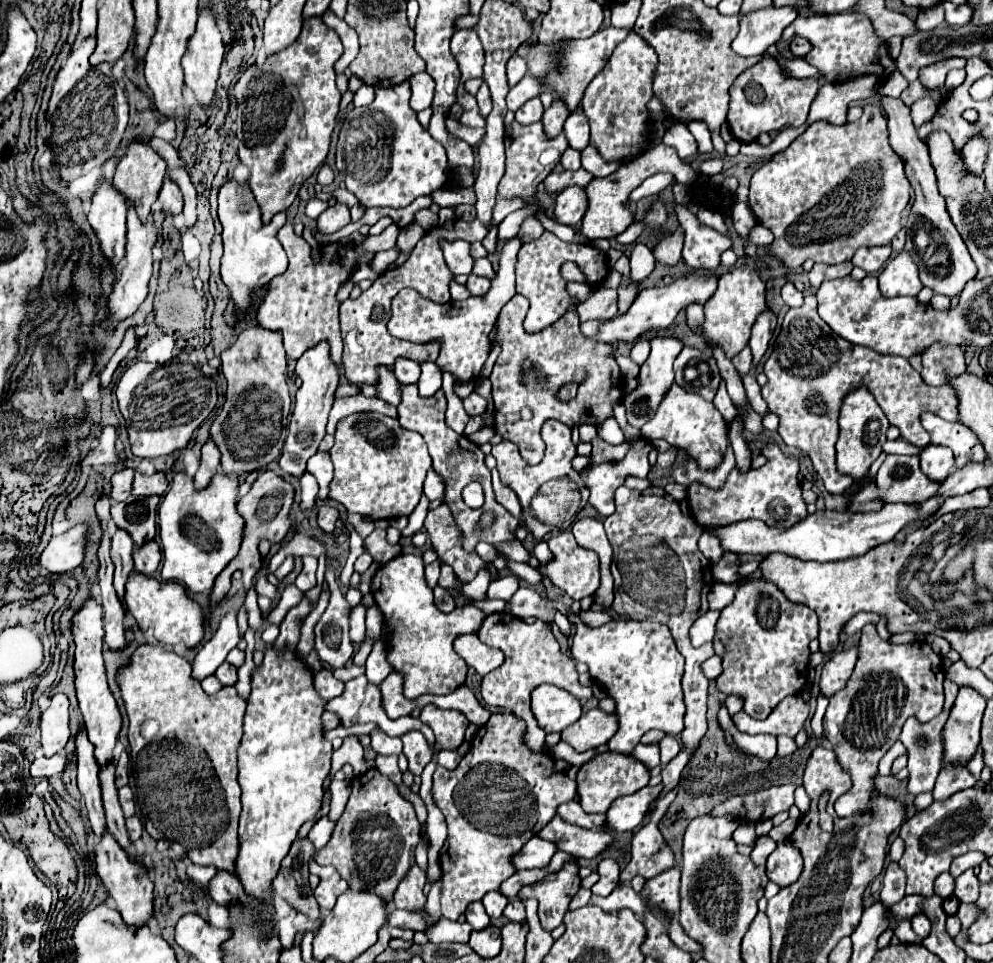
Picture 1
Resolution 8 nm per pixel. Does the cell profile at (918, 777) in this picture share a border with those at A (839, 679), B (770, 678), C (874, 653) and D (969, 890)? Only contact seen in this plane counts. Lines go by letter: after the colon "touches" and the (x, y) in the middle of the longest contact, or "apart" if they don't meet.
A: apart
B: apart
C: touches (916, 720)
D: apart

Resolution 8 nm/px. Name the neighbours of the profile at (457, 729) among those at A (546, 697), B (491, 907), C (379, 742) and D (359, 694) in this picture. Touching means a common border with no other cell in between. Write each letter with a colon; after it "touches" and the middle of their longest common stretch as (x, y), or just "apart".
A: apart
B: apart
C: apart
D: touches (431, 729)

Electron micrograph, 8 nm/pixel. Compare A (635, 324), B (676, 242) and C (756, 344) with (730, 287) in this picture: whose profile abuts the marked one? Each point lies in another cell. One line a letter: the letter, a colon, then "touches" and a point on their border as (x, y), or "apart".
A: touches (714, 291)
B: apart
C: touches (753, 324)

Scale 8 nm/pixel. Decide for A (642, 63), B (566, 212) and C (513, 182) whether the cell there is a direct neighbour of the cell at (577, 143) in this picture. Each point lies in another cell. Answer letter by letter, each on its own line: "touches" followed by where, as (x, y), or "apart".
A: touches (588, 126)
B: apart
C: touches (565, 139)

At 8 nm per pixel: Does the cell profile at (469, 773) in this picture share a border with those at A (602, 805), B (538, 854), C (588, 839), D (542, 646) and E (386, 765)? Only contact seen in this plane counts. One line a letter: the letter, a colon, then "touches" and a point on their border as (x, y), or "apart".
A: touches (576, 786)
B: touches (518, 851)
C: touches (545, 824)
D: touches (523, 734)
E: apart

